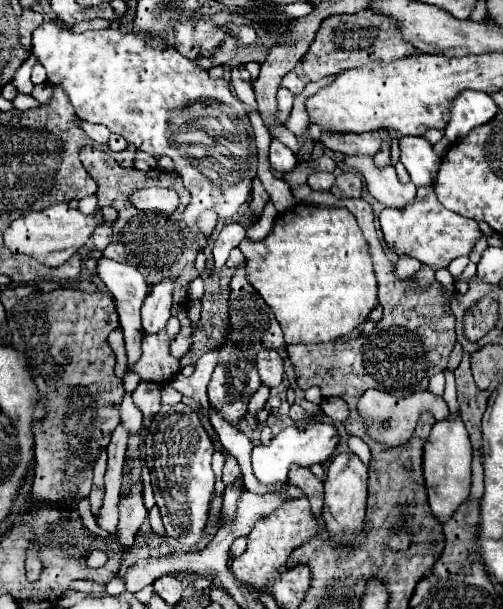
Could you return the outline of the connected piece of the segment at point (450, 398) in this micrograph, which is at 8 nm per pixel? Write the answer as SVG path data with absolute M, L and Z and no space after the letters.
M446 373L446 391L444 391L444 401L450 407L450 413L458 413L458 401L456 401L456 385L454 385L454 373Z

